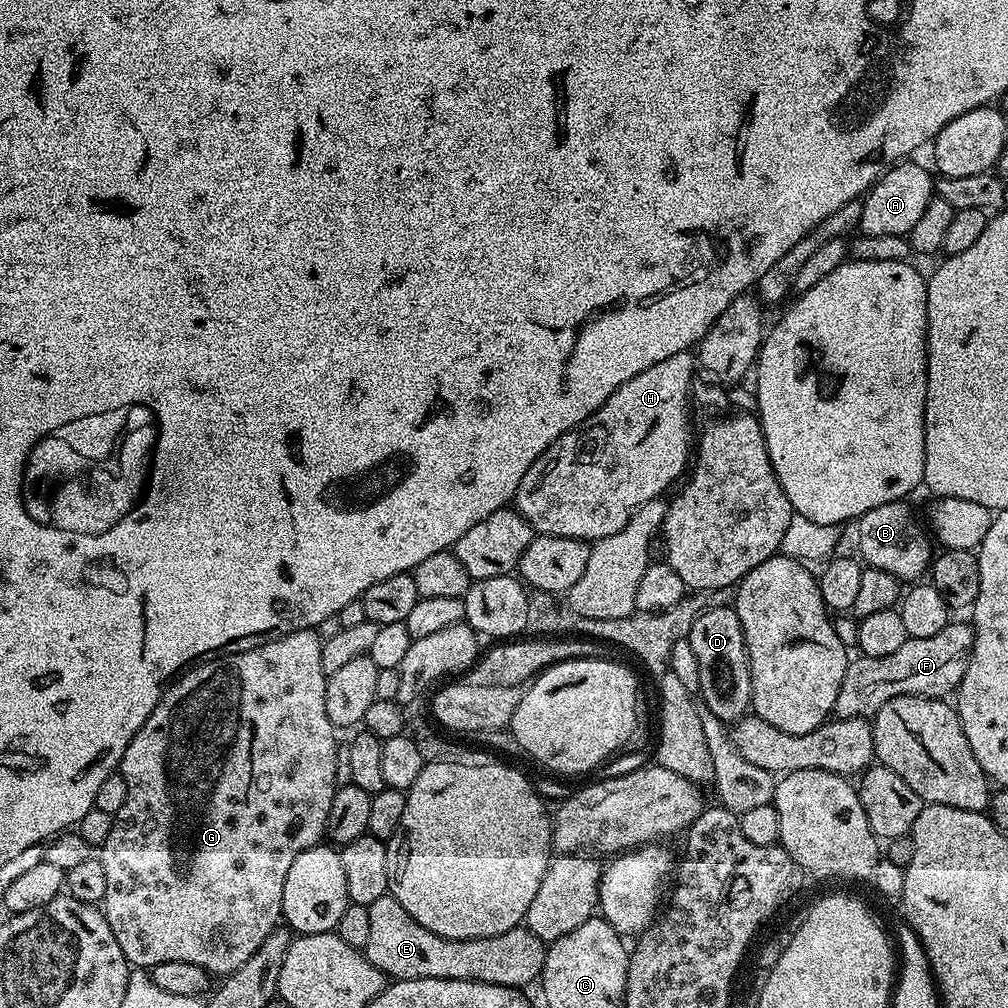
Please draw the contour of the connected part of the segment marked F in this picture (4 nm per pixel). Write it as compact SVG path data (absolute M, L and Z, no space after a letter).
M949 622L942 630L938 630L938 634L934 634L934 638L910 638L895 654L890 654L886 658L860 656L853 659L849 663L842 686L838 690L834 709L835 715L841 720L872 718L886 702L890 702L899 696L944 698L955 693L966 674L966 666L972 653L973 642L974 634L972 633L971 623L956 624L956 622Z

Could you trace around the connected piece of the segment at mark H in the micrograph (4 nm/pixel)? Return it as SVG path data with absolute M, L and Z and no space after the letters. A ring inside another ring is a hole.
M691 351L679 352L654 362L650 370L642 370L630 382L618 386L593 416L557 438L526 470L516 491L515 511L541 536L595 542L622 530L644 503L663 497L684 467L685 472L689 467L688 410L697 372L697 357Z

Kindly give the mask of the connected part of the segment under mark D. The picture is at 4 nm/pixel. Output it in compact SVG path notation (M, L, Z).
M735 607L715 608L706 614L702 614L698 618L698 622L694 622L687 640L690 642L690 646L694 646L694 654L698 657L699 699L704 699L705 706L720 720L735 722L744 719L752 706L752 679L750 678L746 642Z

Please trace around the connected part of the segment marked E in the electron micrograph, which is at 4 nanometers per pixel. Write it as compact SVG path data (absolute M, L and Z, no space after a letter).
M390 894L378 898L378 902L368 905L370 914L370 935L366 938L366 946L362 949L365 958L371 962L385 977L393 981L417 980L418 978L446 978L447 980L473 980L483 984L497 984L517 990L527 989L527 984L535 985L540 978L544 965L545 941L539 940L527 926L511 928L506 934L498 934L490 938L477 940L447 940L414 922L406 910L402 910L402 902L398 902Z

